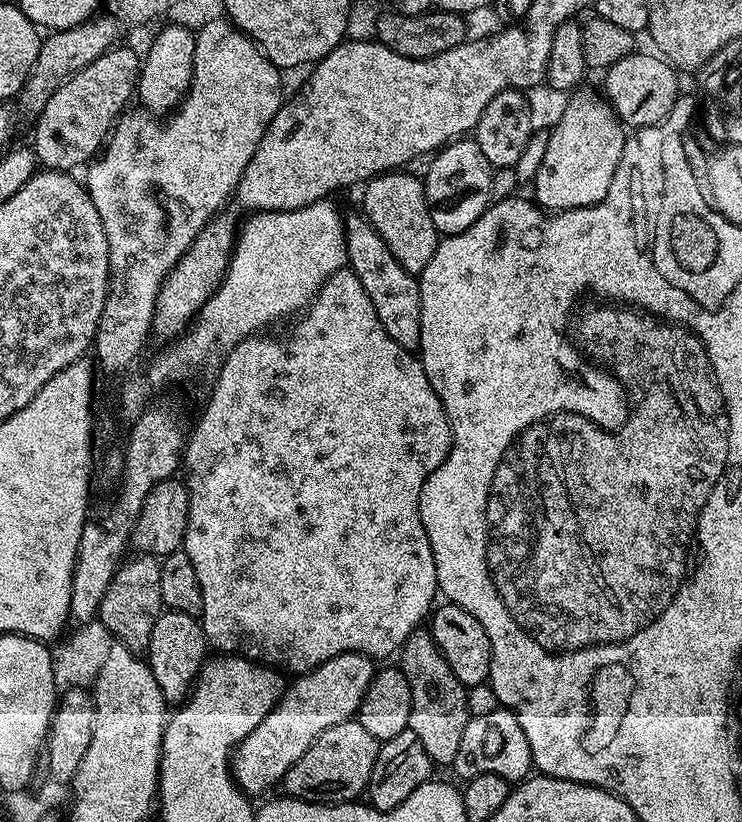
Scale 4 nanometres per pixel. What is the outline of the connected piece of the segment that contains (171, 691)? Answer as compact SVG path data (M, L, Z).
M171 610L161 611L154 622L154 634L150 634L146 663L154 674L154 682L158 682L158 690L162 690L169 705L179 706L188 699L188 693L196 683L196 675L209 652L210 645L204 639L203 623L197 617Z

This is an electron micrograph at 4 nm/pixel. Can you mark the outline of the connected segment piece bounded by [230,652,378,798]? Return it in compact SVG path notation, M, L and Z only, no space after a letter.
M347 652L322 662L322 666L318 666L313 672L297 675L293 679L296 681L293 684L291 681L285 687L283 696L270 710L270 714L266 714L266 718L262 722L258 722L258 726L232 753L230 763L232 778L235 780L236 786L252 798L257 798L256 796L262 795L263 792L270 791L275 784L277 787L290 770L290 766L294 766L294 762L298 762L298 758L302 758L302 754L306 754L306 750L310 750L310 746L314 746L314 742L322 734L326 734L326 730L330 730L330 726L338 726L342 722L353 719L359 713L362 698L377 671L377 665L372 657L363 656L357 652Z

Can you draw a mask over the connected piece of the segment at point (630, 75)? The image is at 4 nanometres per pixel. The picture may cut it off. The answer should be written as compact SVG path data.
M633 50L630 55L614 62L614 66L603 73L608 103L612 105L620 123L632 130L664 123L673 108L677 107L679 100L676 99L680 96L677 69L659 54L640 51Z

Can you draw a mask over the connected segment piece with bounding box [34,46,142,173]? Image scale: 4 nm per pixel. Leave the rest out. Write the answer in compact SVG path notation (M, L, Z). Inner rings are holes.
M117 46L99 56L90 66L78 70L46 102L46 106L40 111L39 116L35 117L36 124L36 144L34 151L36 159L45 169L53 172L71 173L72 168L87 165L103 149L118 117L129 107L128 99L133 99L136 91L136 83L140 77L141 57L136 56L132 48Z

